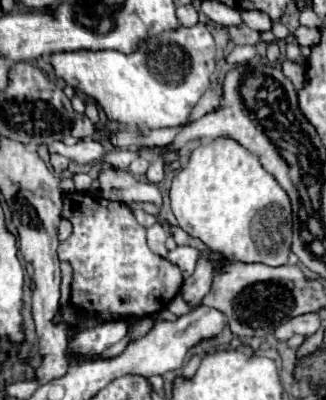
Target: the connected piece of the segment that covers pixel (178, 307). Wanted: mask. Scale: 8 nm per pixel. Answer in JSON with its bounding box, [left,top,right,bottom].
[167,294,192,317]

